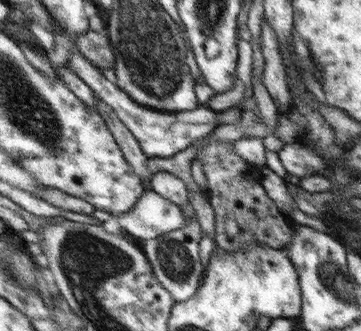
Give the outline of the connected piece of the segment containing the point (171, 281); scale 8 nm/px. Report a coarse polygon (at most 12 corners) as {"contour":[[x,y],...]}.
{"contour":[[200,224],[140,243],[155,278],[188,301],[206,272]]}

